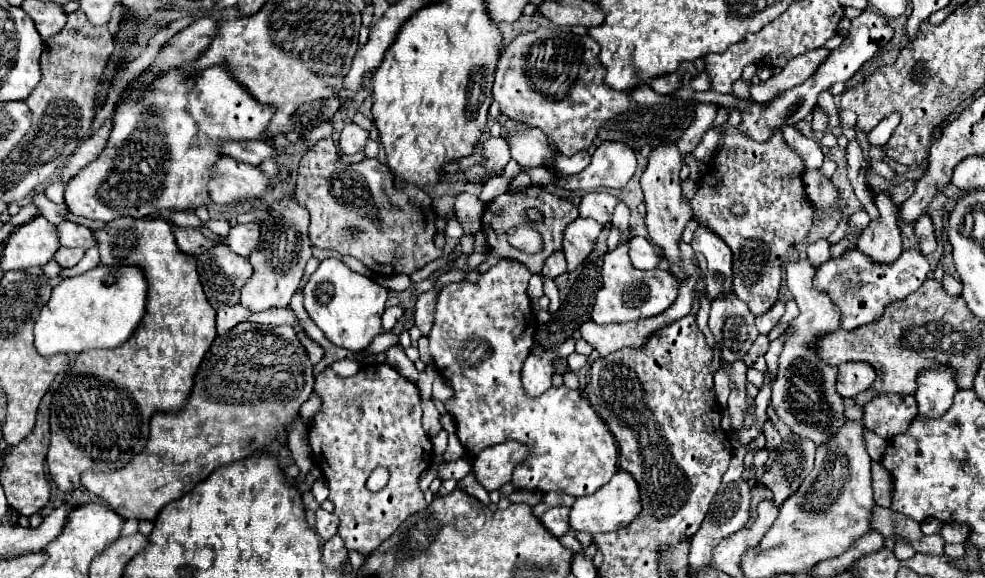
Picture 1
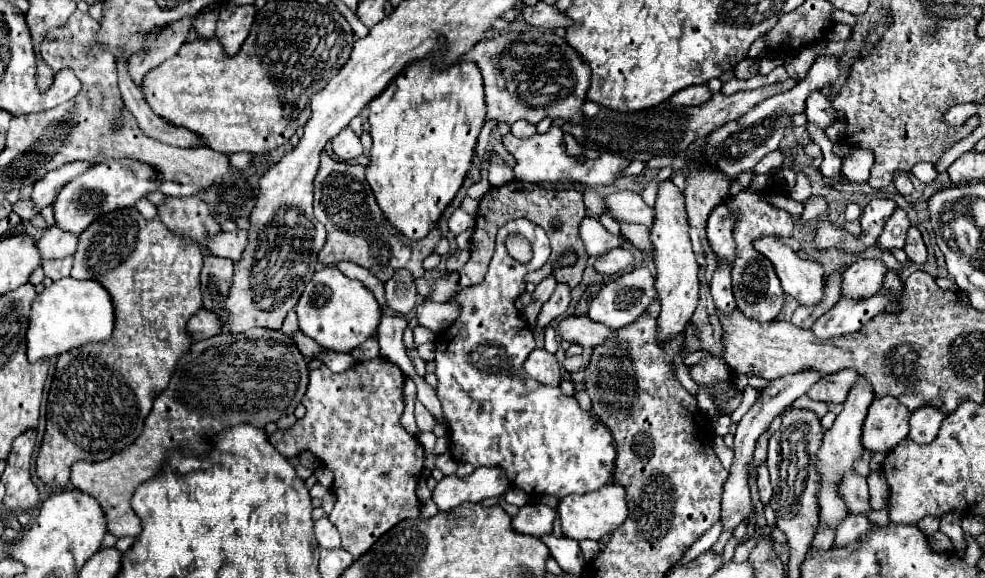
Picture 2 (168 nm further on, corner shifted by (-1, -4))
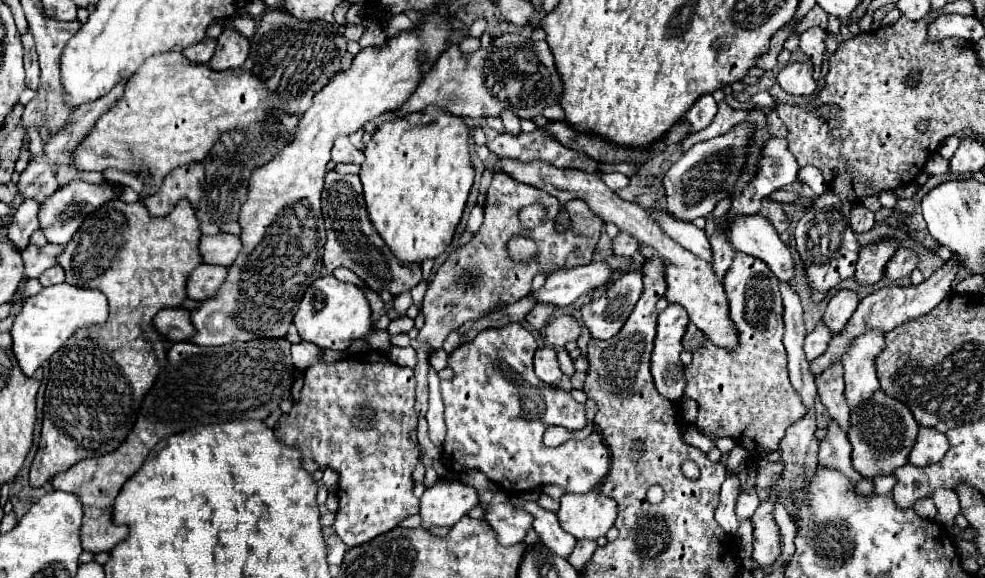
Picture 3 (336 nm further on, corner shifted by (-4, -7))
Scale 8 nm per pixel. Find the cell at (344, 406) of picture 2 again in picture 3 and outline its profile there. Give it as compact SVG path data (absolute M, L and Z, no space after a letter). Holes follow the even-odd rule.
M376 350L360 352L332 364L320 362L306 370L298 404L292 406L288 414L282 414L274 426L280 440L302 452L304 470L316 472L326 466L340 474L340 508L334 528L346 546L364 544L418 512L418 498L412 494L412 470L420 462L420 454L410 440L418 420L414 412L414 384L412 368L398 366L390 362L384 352Z

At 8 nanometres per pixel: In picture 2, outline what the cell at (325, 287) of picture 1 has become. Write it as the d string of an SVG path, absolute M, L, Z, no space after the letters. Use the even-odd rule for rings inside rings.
M335 265L325 267L313 275L299 303L295 305L295 311L303 333L307 333L319 345L343 353L349 353L365 343L375 333L383 317L381 305L377 303L371 289L367 289L361 281L349 279Z

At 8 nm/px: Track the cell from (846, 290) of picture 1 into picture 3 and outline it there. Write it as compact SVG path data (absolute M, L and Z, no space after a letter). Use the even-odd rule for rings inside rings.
M820 322L820 324L816 326L816 330L810 332L810 334L806 336L806 340L804 340L804 352L806 352L808 362L812 362L812 360L816 360L820 354L824 354L830 340L832 340L830 330L826 328L826 324Z

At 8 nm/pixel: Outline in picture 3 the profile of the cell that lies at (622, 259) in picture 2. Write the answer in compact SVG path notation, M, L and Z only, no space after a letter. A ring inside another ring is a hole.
M604 260L578 268L554 270L552 274L548 274L546 284L540 290L532 290L530 296L538 304L568 306L584 292L604 286L610 278L612 278L612 268L608 268Z

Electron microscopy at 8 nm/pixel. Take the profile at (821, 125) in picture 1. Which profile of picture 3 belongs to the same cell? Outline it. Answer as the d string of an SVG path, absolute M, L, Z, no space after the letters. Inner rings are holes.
M792 62L784 66L776 80L784 92L796 96L814 96L816 94L816 80L812 78L812 66L806 62Z

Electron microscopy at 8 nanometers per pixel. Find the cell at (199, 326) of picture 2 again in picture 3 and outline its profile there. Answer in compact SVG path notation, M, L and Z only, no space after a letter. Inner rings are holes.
M164 308L156 312L152 320L152 328L156 328L164 338L172 342L184 342L194 334L190 312L182 308Z

